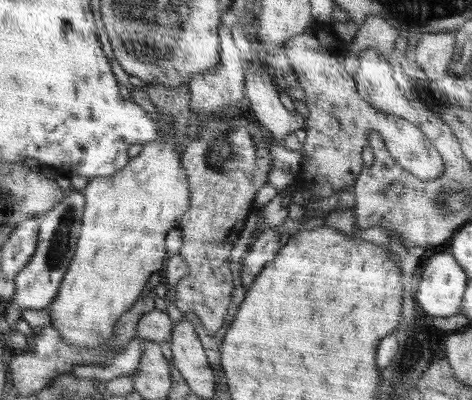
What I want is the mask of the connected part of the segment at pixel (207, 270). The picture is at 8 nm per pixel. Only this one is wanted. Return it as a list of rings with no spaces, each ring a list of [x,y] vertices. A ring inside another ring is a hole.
[[[246,96],[236,105],[225,105],[221,111],[202,118],[198,136],[181,148],[180,161],[185,168],[189,184],[190,200],[187,211],[178,219],[177,229],[183,236],[180,255],[185,258],[190,272],[176,285],[176,306],[181,313],[191,311],[199,317],[203,329],[213,335],[223,325],[233,293],[233,276],[229,267],[230,250],[245,227],[248,214],[253,209],[254,197],[260,187],[268,183],[267,175],[272,163],[269,155],[271,137],[253,113]]]

